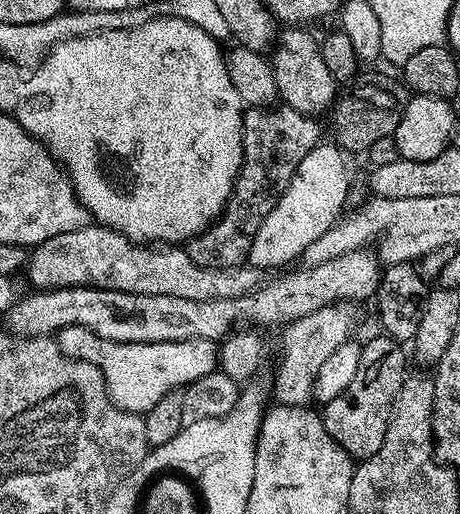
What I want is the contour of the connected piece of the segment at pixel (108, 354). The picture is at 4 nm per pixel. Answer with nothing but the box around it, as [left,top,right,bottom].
[56,326,215,416]

